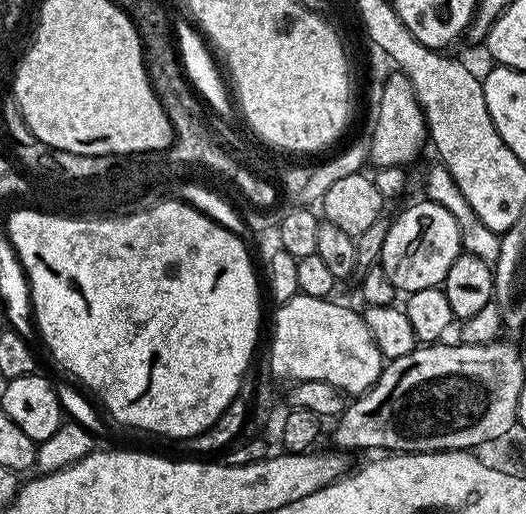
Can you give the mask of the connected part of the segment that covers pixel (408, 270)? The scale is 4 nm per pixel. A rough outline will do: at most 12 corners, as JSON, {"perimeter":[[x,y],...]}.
{"perimeter":[[421,201],[390,222],[380,265],[398,292],[441,287],[461,228]]}

